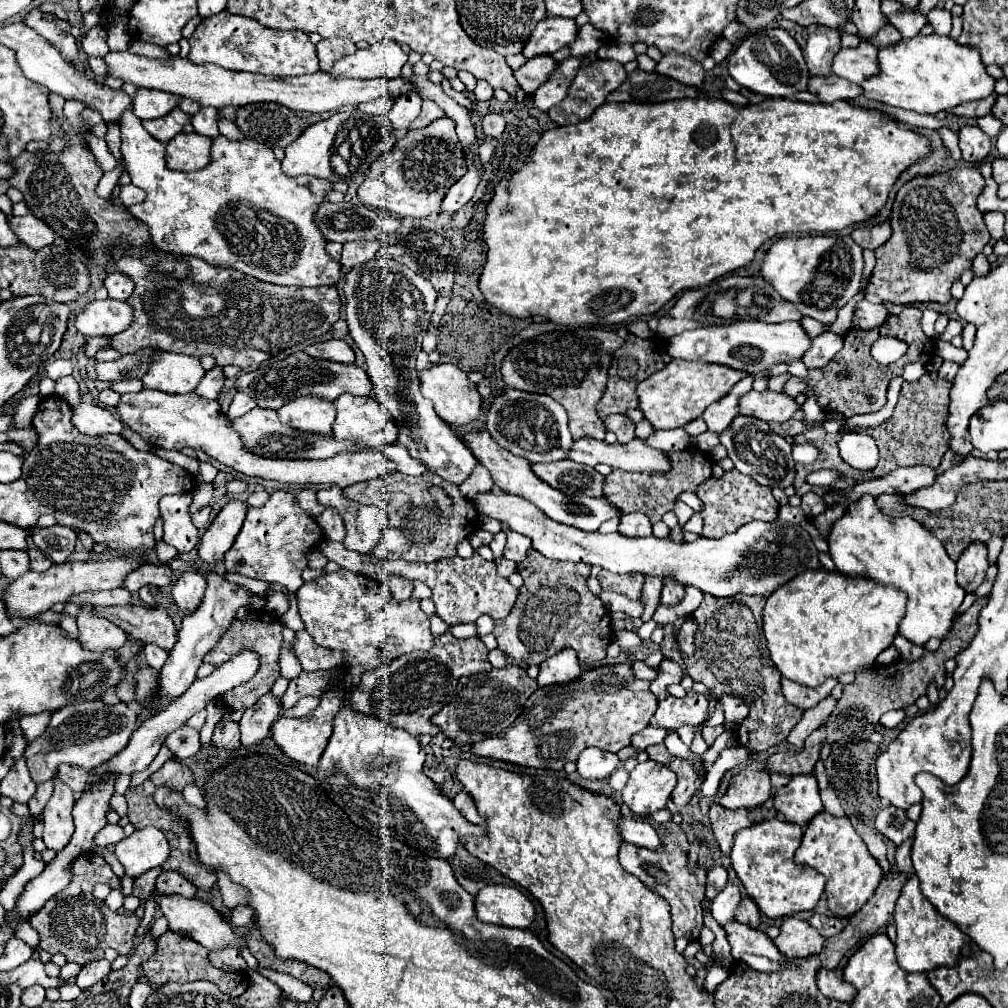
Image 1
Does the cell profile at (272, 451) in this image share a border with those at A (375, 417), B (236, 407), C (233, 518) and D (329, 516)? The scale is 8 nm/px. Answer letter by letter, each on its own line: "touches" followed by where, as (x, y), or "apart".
A: touches (343, 440)
B: touches (243, 414)
C: apart
D: apart

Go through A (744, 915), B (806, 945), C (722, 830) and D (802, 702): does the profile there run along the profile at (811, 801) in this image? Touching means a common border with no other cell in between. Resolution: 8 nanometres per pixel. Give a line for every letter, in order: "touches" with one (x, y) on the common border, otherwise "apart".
A: apart
B: apart
C: apart
D: apart

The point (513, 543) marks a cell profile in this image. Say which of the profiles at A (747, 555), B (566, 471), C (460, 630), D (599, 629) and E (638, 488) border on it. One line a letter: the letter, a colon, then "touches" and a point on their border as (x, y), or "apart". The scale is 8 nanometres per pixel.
A: touches (522, 534)
B: apart
C: apart
D: touches (526, 555)
E: apart

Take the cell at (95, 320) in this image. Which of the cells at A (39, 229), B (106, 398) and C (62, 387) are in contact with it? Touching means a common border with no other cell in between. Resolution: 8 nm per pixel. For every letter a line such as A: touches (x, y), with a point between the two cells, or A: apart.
A: apart
B: apart
C: apart

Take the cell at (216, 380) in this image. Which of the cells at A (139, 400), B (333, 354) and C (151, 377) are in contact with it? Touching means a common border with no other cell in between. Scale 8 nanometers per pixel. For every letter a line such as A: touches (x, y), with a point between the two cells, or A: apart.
A: touches (204, 397)
B: apart
C: touches (199, 381)

